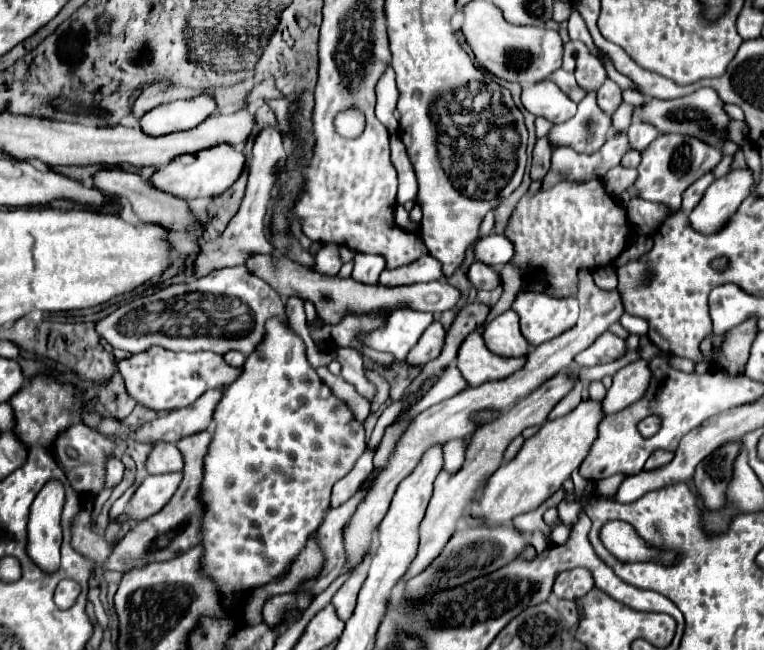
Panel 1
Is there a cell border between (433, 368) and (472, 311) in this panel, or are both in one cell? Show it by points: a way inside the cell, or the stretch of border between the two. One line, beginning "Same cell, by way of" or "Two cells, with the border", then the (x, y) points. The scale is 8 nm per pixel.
Same cell, by way of (438, 364), (459, 327)

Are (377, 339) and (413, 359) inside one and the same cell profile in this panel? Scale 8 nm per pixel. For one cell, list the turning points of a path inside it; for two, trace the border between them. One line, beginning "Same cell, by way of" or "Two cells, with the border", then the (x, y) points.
Two cells, with the border (406, 359), (409, 350), (417, 344), (427, 326), (430, 326), (431, 322), (436, 320)

